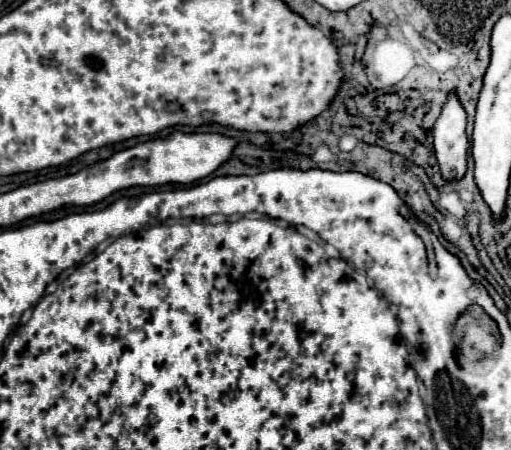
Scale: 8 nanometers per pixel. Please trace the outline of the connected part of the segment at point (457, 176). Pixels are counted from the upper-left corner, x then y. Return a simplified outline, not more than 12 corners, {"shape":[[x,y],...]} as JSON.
{"shape":[[452,94],[434,124],[444,180],[466,174],[466,112]]}

